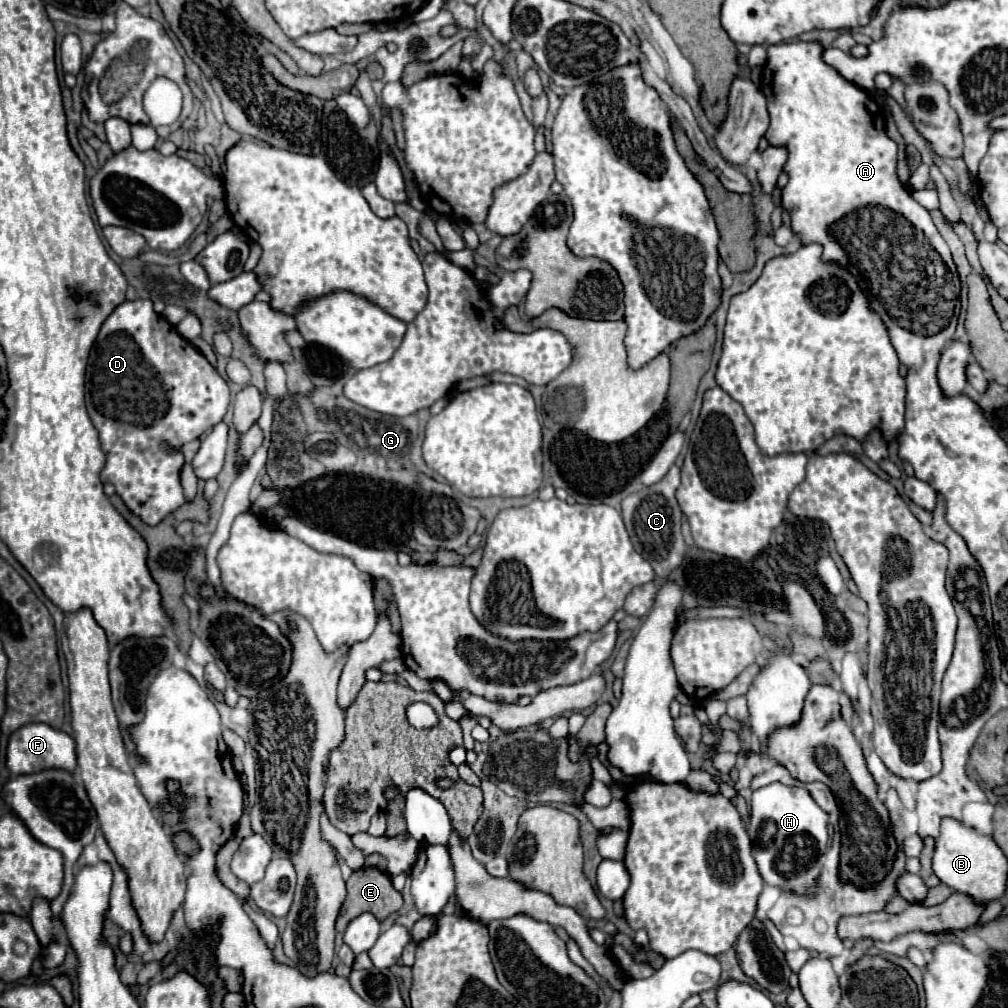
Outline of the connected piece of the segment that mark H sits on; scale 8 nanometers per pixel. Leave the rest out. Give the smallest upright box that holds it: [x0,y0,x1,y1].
[749,783,829,895]

